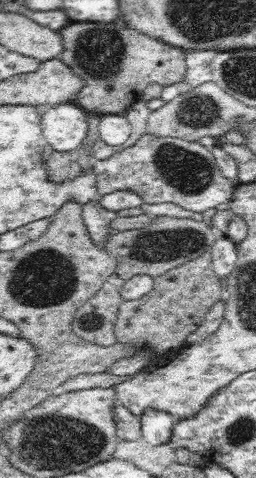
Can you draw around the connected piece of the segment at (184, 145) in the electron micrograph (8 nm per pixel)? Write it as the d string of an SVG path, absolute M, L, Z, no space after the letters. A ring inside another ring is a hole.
M145 134L135 144L122 150L116 148L109 159L98 160L91 170L96 175L99 196L113 193L115 190L133 190L145 203L176 203L183 209L197 213L230 202L235 187L233 181L221 173L213 152L206 146L196 141L158 137L154 134Z

